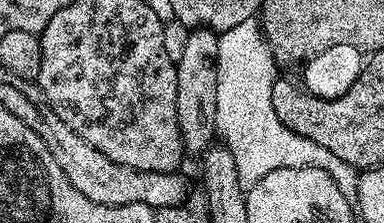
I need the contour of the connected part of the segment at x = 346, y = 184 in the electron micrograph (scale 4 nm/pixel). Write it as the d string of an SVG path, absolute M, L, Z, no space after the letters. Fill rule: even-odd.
M255 19L241 21L234 28L229 28L219 34L217 48L217 112L215 113L216 133L222 143L227 146L236 163L237 178L244 190L250 189L253 184L269 172L277 168L321 168L332 176L342 196L352 205L357 200L357 184L360 171L355 166L348 164L334 155L327 148L309 140L308 137L297 135L292 129L285 128L277 112L273 109L272 86L279 76L275 58L272 56L266 38L263 37L262 25Z

